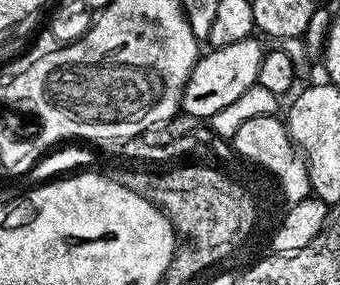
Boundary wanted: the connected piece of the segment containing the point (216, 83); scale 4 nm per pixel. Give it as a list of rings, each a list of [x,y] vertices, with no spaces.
[[[242,40],[230,46],[210,49],[200,55],[191,71],[189,82],[183,88],[182,111],[191,117],[209,120],[213,114],[225,109],[229,102],[241,98],[245,90],[254,86],[259,79],[265,51],[264,45],[259,45],[257,40]]]

